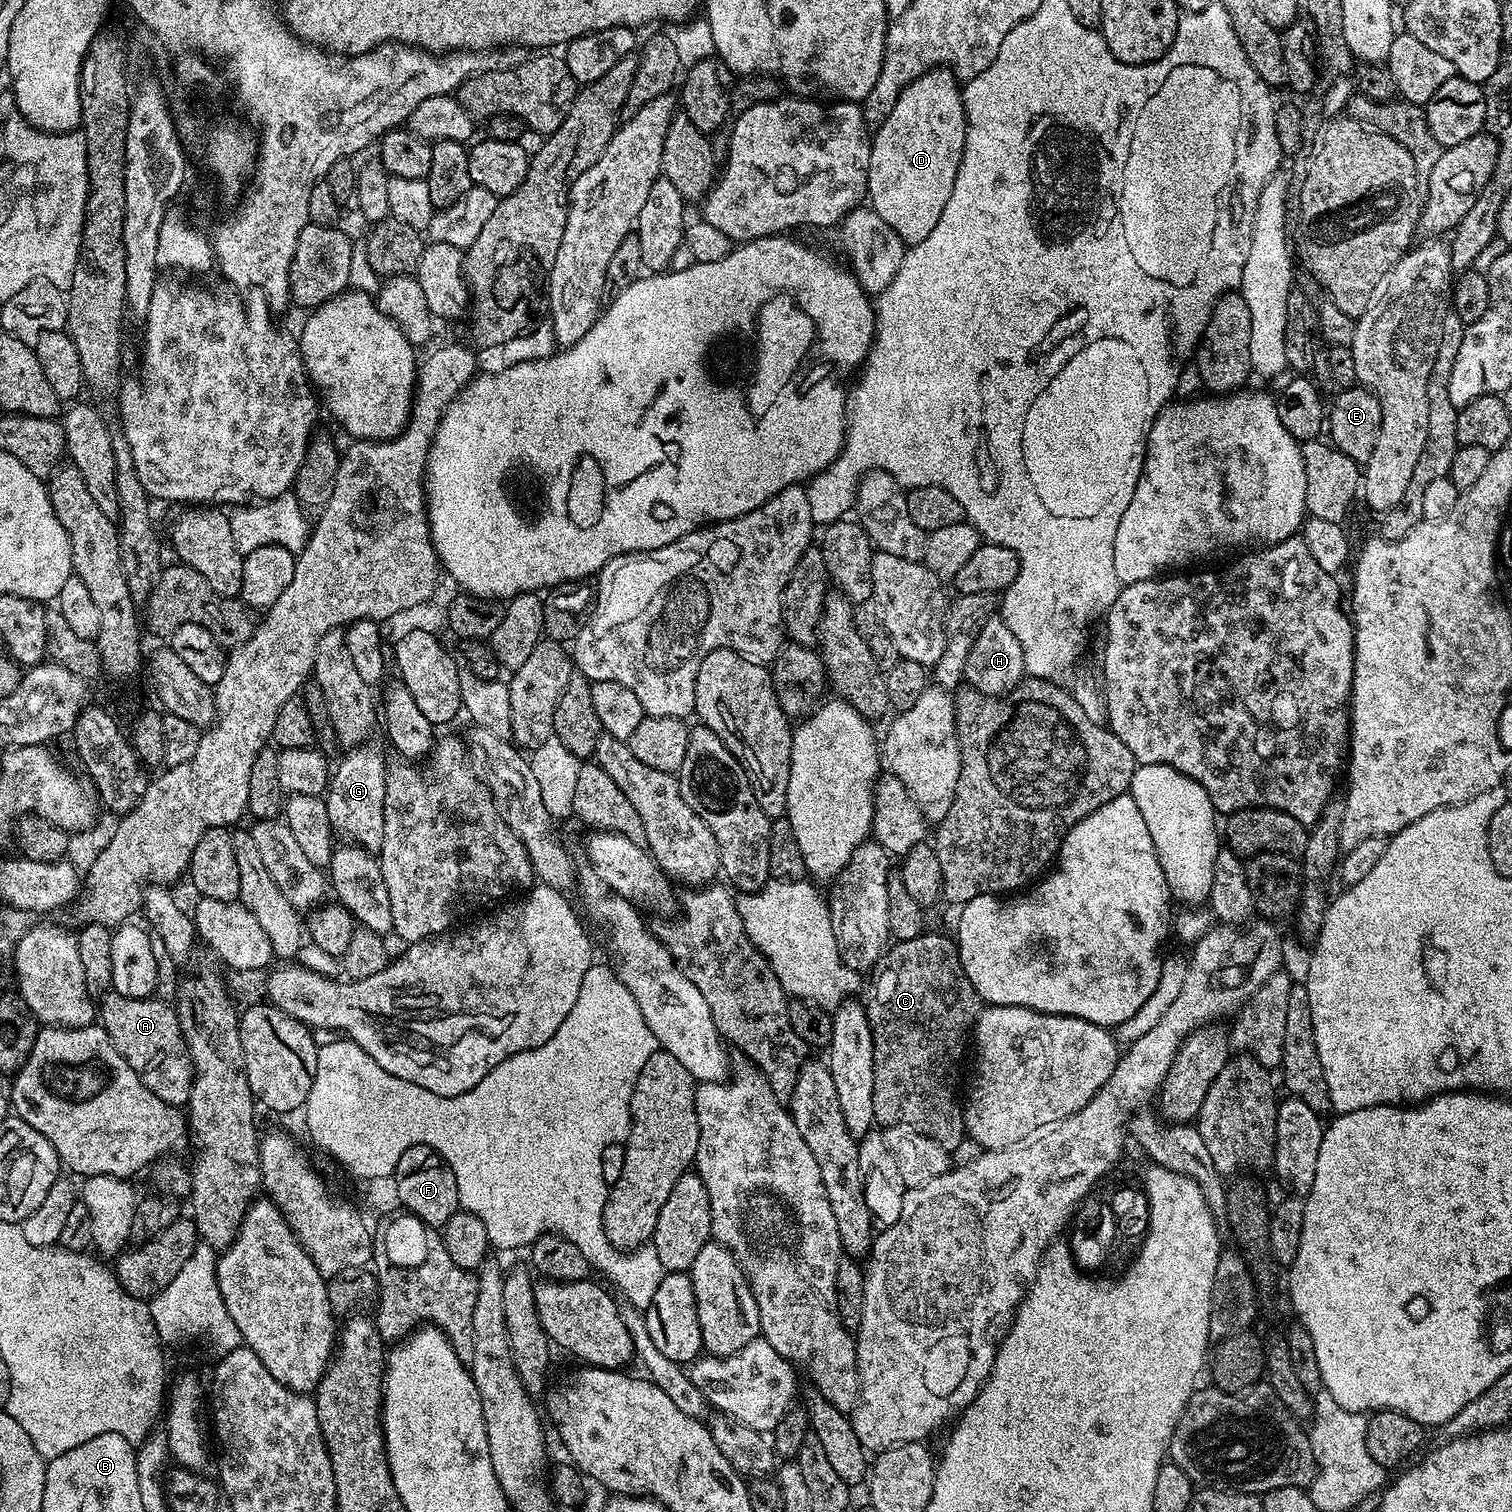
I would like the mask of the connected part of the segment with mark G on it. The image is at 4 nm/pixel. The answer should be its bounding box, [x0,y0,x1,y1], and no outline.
[323,742,389,854]

